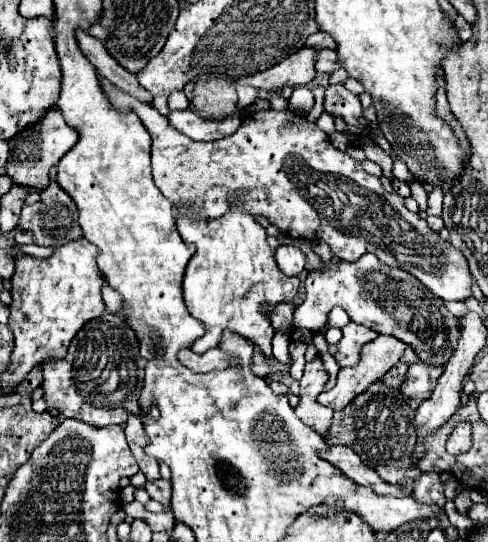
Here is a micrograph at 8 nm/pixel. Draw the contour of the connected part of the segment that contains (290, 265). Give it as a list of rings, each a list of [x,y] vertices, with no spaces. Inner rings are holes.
[[[279,246],[275,250],[275,260],[277,260],[277,266],[289,276],[301,274],[305,268],[305,262],[307,262],[305,254],[297,246]]]

